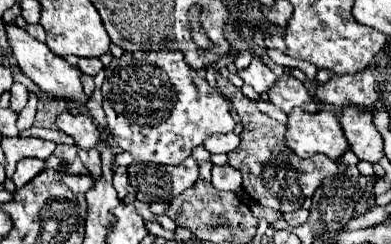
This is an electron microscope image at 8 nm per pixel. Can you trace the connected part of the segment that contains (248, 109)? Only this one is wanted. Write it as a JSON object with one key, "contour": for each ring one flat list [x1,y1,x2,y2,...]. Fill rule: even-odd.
{"contour":[[218,75,218,91,232,101,234,111,238,113,244,131,240,133,240,145,228,153,228,165,240,169,244,181,242,189,260,205,276,209,280,213,296,211,302,207,306,197,312,197,316,187,322,183,324,177,336,175,336,163,326,155,314,155,308,159,298,157,294,151,286,147,286,125,270,119,268,115,256,109,256,101,248,99,238,87]]}

